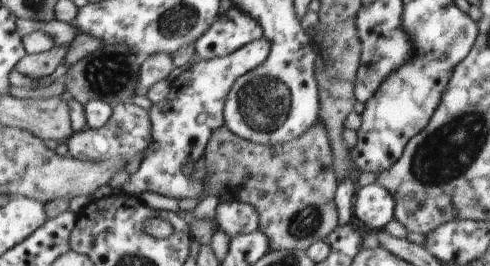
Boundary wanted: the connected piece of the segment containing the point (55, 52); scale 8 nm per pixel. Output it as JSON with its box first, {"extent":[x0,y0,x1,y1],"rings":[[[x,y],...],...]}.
{"extent":[16,44,69,79],"rings":[[[62,44],[54,46],[50,50],[35,55],[26,53],[24,58],[20,59],[16,69],[24,77],[36,79],[52,74],[56,67],[61,64],[62,59],[68,54],[69,45]]]}

